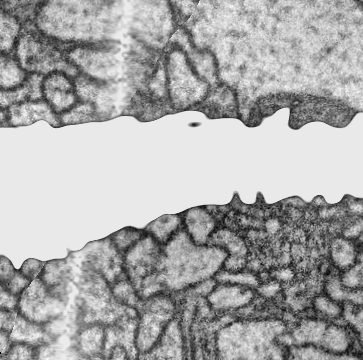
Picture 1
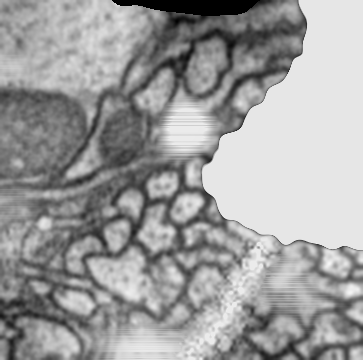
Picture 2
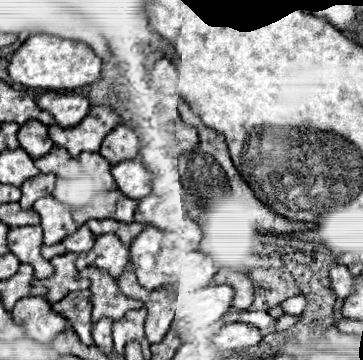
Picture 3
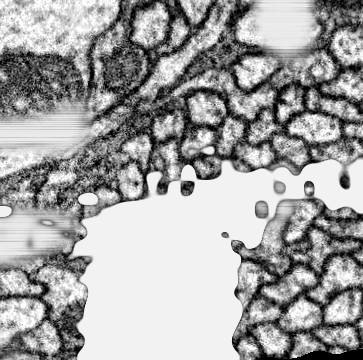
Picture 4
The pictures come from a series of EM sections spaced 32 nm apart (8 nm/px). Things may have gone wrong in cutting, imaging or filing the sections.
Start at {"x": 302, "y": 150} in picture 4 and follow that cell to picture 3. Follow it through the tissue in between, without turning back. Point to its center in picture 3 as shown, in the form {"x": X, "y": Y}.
{"x": 41, "y": 185}

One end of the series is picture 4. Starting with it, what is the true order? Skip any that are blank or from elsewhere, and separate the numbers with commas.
4, 2, 1, 3

